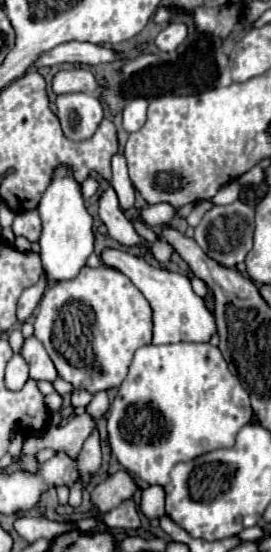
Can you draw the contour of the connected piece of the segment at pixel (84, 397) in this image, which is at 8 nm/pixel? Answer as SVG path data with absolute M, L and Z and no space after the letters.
M77 389L71 393L71 405L73 407L87 407L93 399L93 393L91 391L85 391L85 389Z

